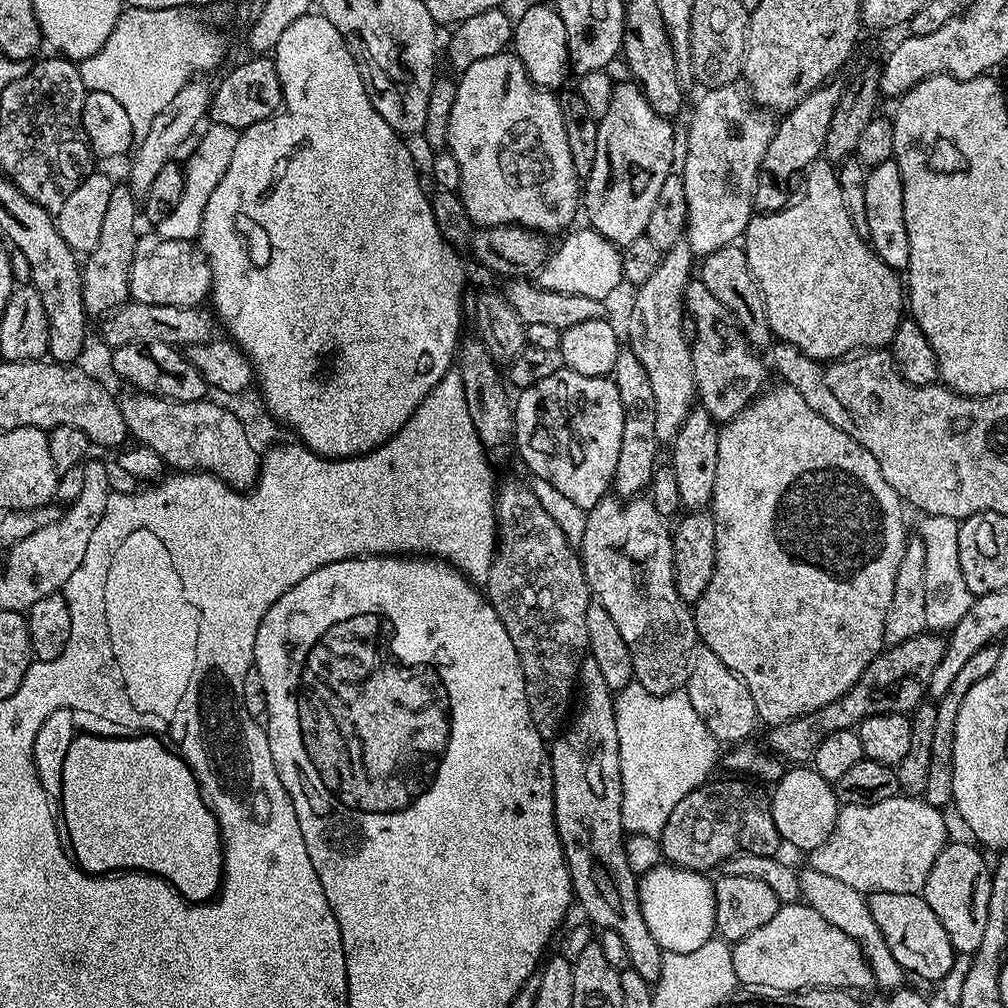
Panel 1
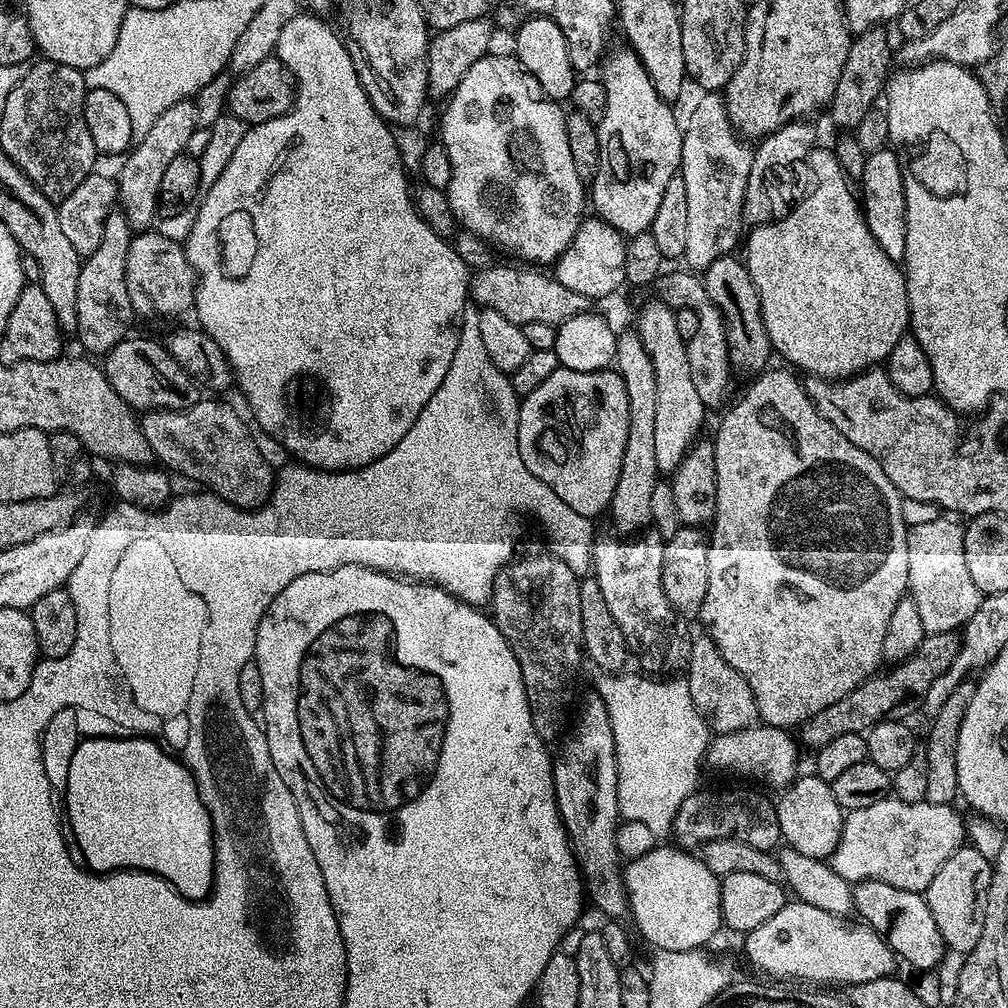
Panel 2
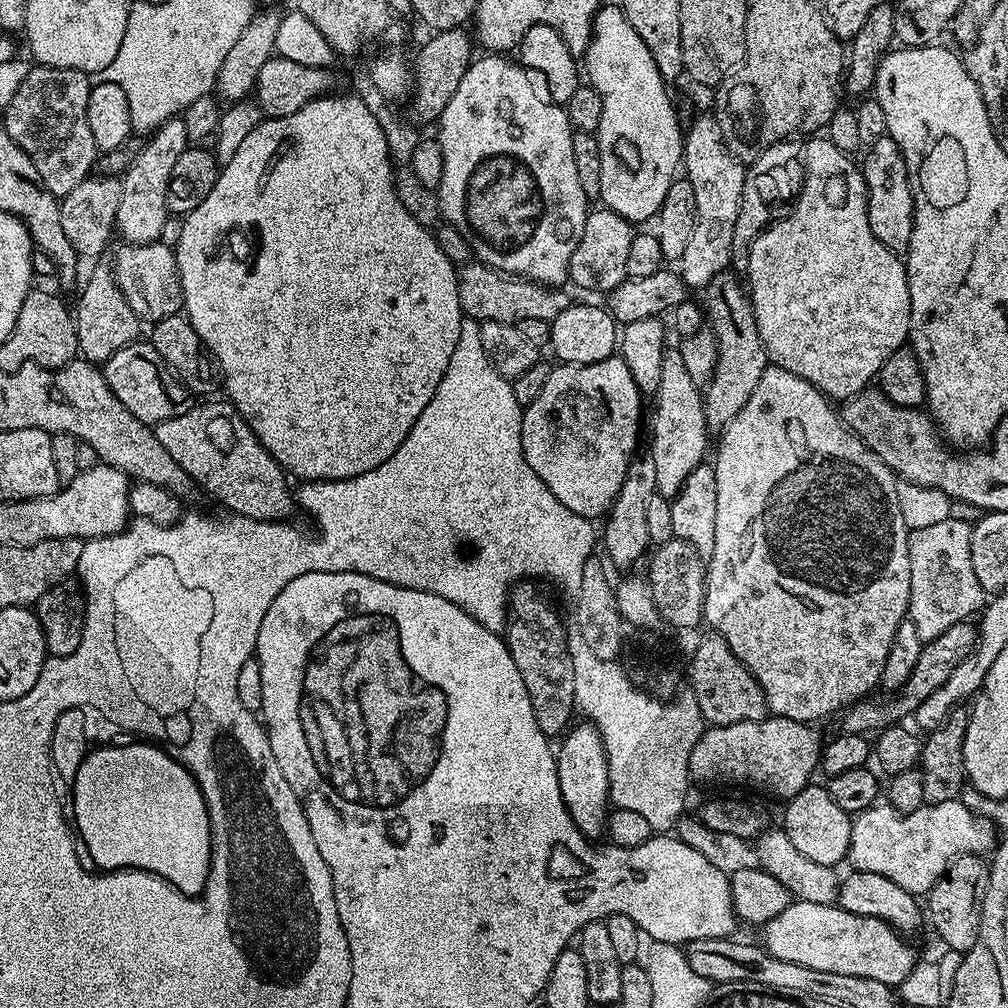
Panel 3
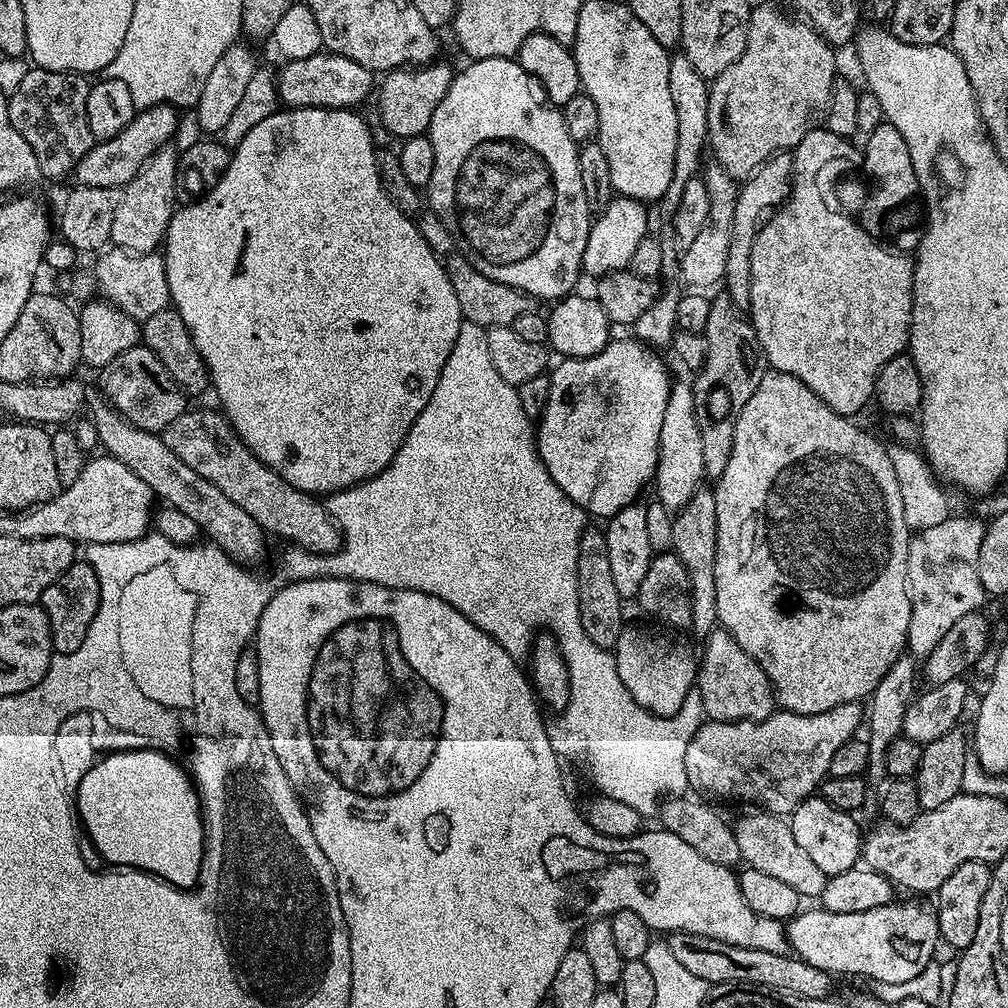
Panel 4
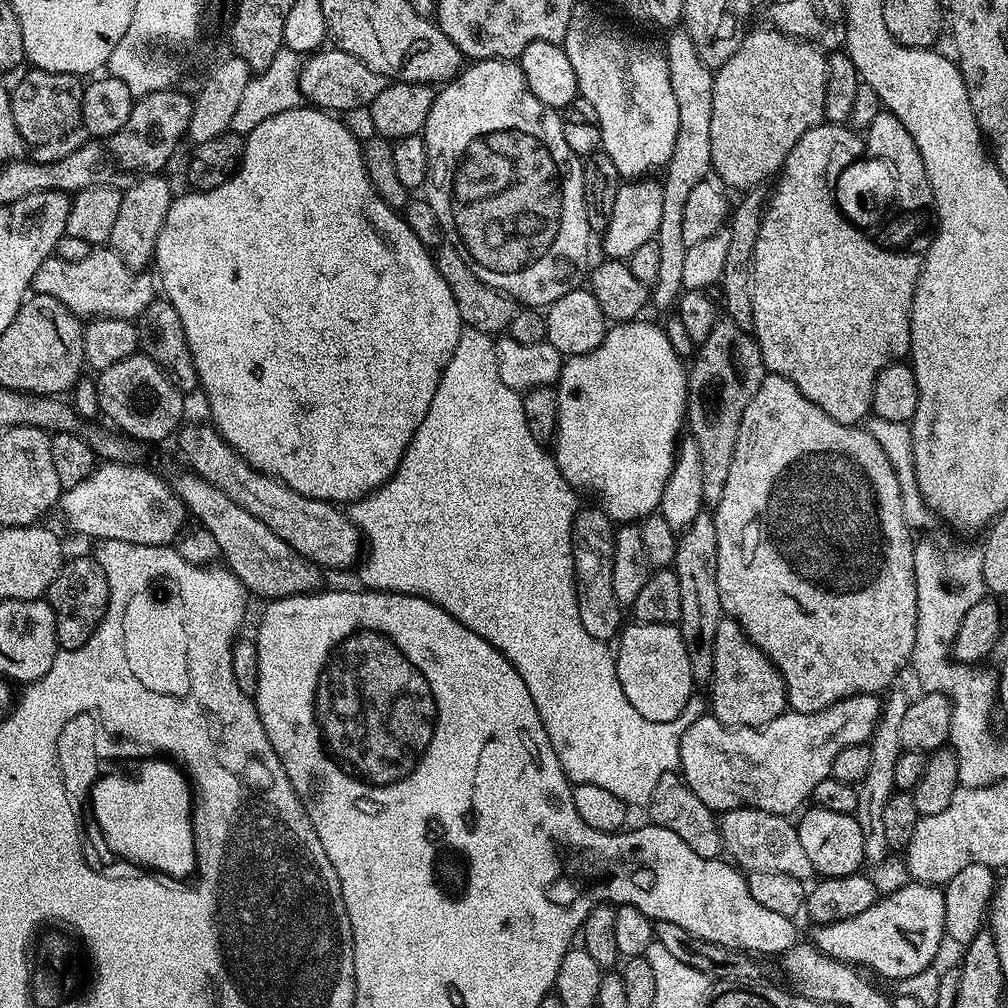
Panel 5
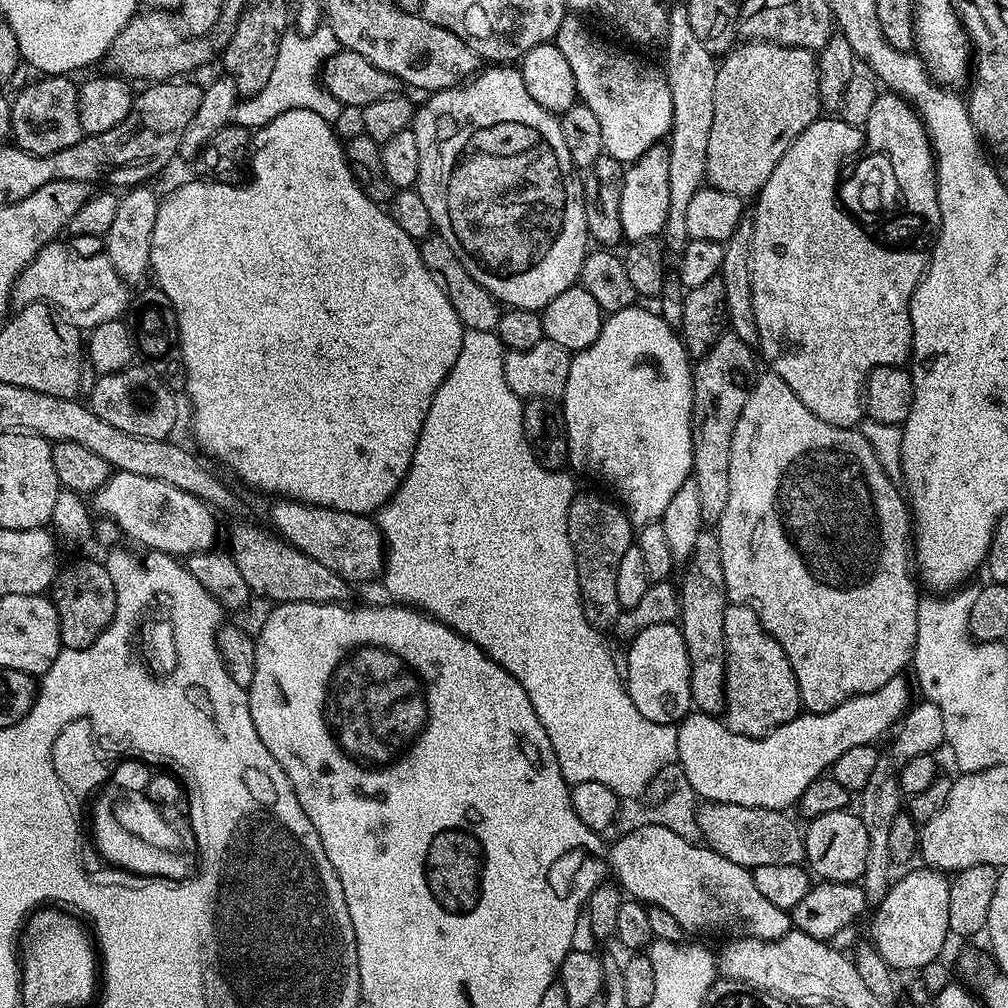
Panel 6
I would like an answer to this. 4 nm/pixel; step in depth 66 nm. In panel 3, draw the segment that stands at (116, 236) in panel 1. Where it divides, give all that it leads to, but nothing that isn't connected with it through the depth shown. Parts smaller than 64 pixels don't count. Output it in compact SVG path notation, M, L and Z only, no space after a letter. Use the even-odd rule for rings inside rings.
M111 263L100 264L88 276L84 285L81 283L80 297L74 304L74 319L76 322L76 347L79 355L91 364L103 366L105 362L122 346L137 343L142 327L140 317L130 310L130 302L122 294L122 290L116 281L116 274Z

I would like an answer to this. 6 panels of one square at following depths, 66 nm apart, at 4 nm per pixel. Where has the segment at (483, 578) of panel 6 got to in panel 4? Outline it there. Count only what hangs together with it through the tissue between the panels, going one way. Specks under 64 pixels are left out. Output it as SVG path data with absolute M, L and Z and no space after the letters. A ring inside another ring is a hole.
M461 323L458 338L454 342L454 350L450 350L450 358L446 358L446 366L442 366L438 386L434 386L434 394L430 394L430 402L426 402L426 410L422 410L414 426L410 426L398 454L394 454L391 462L378 475L355 484L353 488L343 488L341 492L333 492L327 497L328 515L336 521L342 537L338 551L329 552L327 556L319 556L316 552L307 552L304 548L285 547L285 577L283 579L295 582L319 580L321 576L333 576L339 580L361 580L378 586L414 590L422 594L430 594L434 598L442 598L442 602L454 606L458 614L470 618L474 626L478 626L486 634L493 636L498 646L502 646L502 650L506 650L517 658L529 655L534 637L537 635L536 628L544 628L540 630L547 630L556 637L556 642L560 646L560 652L568 667L572 687L572 692L568 696L568 705L555 717L556 721L553 724L551 721L547 725L550 746L557 756L565 761L581 760L588 767L588 772L592 775L592 784L599 795L615 798L618 802L626 802L626 806L634 806L634 810L638 810L641 817L648 818L651 812L653 815L659 809L665 798L679 796L688 788L686 746L690 746L690 738L694 738L701 724L705 723L702 698L693 690L686 698L686 702L682 702L682 710L676 716L656 716L652 712L647 712L642 706L638 706L638 702L634 702L634 698L630 698L630 690L622 686L622 678L618 678L615 655L609 649L598 646L590 642L590 638L586 638L586 630L582 630L582 614L578 614L578 546L586 530L586 524L584 524L586 513L573 500L564 497L562 490L558 490L554 478L550 478L546 466L540 461L540 456L536 453L533 421L526 414L526 410L522 410L522 402L518 402L515 387L507 384L502 374L494 370L494 362L490 362L490 349L486 347L487 337L487 331L482 326Z

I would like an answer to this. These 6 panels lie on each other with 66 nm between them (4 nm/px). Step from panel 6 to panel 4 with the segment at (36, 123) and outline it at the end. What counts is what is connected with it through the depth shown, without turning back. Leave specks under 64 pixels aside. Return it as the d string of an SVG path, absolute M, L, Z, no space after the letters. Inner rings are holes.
M29 67L26 78L18 82L18 86L8 97L10 122L14 122L14 130L26 138L30 150L34 150L34 158L38 158L41 177L56 180L75 169L76 163L91 150L94 143L90 134L90 122L86 122L86 98L90 80L79 72L55 72L45 68Z

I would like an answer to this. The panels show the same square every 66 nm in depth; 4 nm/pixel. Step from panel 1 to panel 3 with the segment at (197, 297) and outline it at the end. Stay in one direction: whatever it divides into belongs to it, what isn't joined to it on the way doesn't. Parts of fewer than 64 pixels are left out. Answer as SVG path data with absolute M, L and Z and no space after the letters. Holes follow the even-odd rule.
M163 242L154 244L124 244L114 259L116 281L130 302L130 310L144 322L155 322L177 315L183 309L184 295L176 265L176 253Z

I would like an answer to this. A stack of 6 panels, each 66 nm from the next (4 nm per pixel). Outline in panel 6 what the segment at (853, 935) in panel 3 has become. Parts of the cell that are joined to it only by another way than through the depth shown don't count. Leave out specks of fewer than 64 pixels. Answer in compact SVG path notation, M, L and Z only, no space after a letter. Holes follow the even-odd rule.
M927 866L913 867L904 877L891 885L880 903L875 905L872 925L868 928L870 944L892 970L898 968L924 968L940 956L944 943L950 940L950 880L945 873Z

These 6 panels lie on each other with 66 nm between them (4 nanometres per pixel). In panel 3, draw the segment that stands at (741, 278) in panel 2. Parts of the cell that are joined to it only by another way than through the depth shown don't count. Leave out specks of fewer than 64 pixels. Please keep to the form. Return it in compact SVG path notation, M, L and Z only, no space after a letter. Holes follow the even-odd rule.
M732 270L714 274L706 289L706 295L706 320L710 328L712 324L713 330L716 331L716 369L712 381L703 389L702 395L708 427L713 433L719 434L732 421L734 414L738 414L738 410L746 406L750 394L754 394L754 386L758 386L758 378L762 378L762 374L770 367L770 361L758 334L752 297L746 291L741 277Z

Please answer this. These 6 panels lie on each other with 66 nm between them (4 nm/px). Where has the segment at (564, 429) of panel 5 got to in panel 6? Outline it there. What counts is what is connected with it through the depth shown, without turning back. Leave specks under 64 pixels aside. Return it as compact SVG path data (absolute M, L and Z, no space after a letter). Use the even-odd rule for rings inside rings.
M631 306L617 312L605 315L604 325L598 338L589 348L583 348L575 353L570 362L570 378L566 378L566 390L562 397L562 411L564 413L564 431L568 438L568 464L577 473L589 472L592 476L601 476L612 483L612 488L620 492L619 503L628 514L633 525L643 526L663 521L666 505L670 498L678 494L680 487L689 483L692 474L692 369L690 357L684 348L684 341L680 339L677 329L671 328L660 317L659 311L648 308Z

